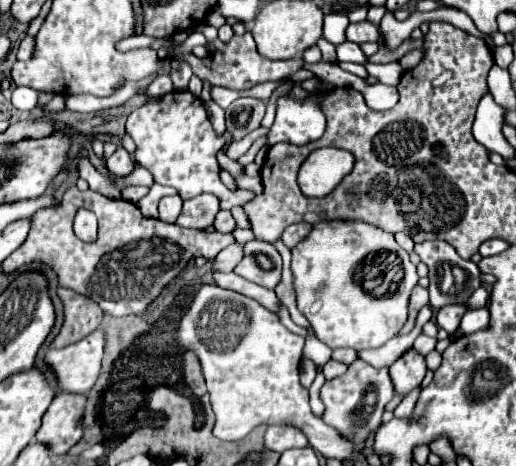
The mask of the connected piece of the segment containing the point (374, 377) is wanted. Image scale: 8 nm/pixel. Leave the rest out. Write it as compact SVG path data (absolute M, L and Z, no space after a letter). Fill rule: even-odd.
M355 360L347 372L339 378L327 380L321 388L321 400L325 404L325 416L323 422L337 428L341 436L353 440L357 448L365 446L365 440L369 432L377 430L381 424L381 414L385 406L393 398L393 382L389 380L389 370L387 368L373 368L363 360Z

